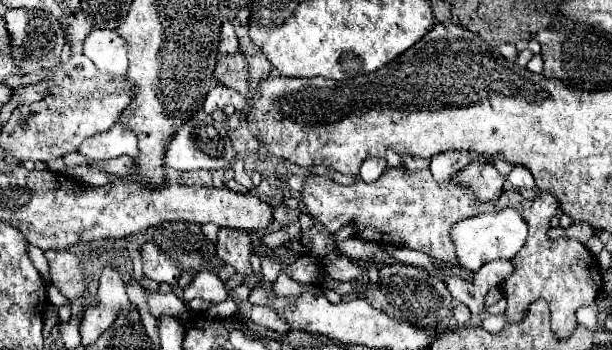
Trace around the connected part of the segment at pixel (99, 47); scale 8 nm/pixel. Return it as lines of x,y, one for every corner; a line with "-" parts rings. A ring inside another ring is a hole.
94,29
84,39
82,53
96,65
100,73
108,73
112,77
124,77
128,67
126,43
118,37
116,31
110,29

